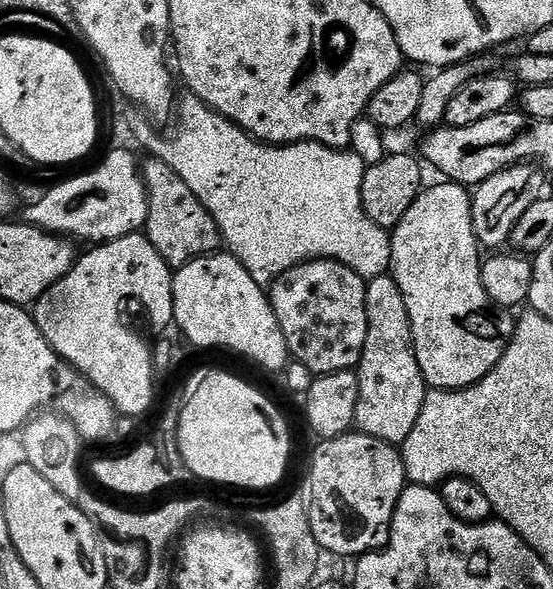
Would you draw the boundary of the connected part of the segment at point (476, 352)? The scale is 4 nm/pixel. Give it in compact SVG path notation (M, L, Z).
M454 183L442 184L435 185L432 189L431 186L424 188L418 199L413 203L413 207L409 207L409 211L405 211L405 219L401 219L399 226L391 233L391 267L389 273L390 276L394 277L397 287L401 289L401 299L405 299L405 311L409 311L411 342L415 348L417 363L421 367L421 375L427 380L431 389L454 391L475 385L481 379L485 379L485 375L489 375L489 371L493 371L493 367L497 367L501 355L505 355L508 338L505 333L499 330L494 315L490 313L490 311L492 312L492 303L489 295L485 295L485 287L481 287L481 256L479 257L481 246L477 235L473 231L472 194L462 185Z

